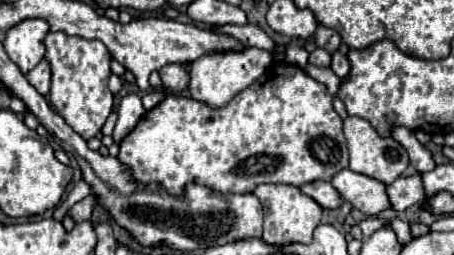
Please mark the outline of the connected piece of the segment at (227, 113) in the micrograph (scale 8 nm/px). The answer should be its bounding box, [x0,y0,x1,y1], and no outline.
[119,61,349,195]

